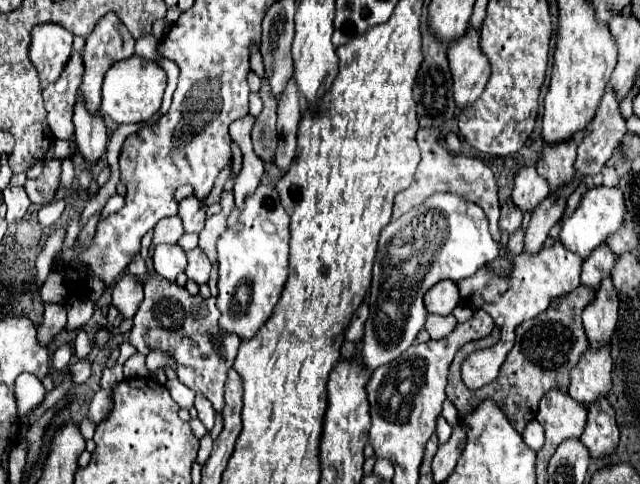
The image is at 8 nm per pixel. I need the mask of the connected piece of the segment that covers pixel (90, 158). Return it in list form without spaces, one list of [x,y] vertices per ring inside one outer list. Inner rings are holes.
[[[79,97],[73,109],[73,125],[75,125],[75,143],[79,147],[79,153],[87,159],[89,167],[95,167],[107,147],[103,113],[99,111],[99,117],[91,117],[91,113],[87,113]]]

